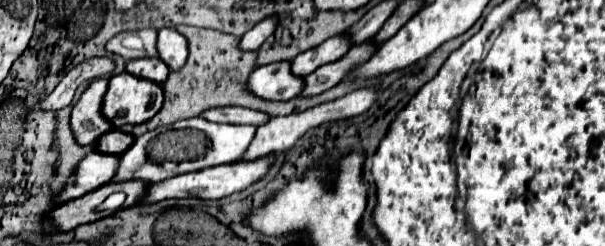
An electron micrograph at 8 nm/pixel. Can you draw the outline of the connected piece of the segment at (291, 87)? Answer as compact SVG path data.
M289 62L267 64L253 70L247 88L263 100L291 100L303 90L303 78L291 74Z

